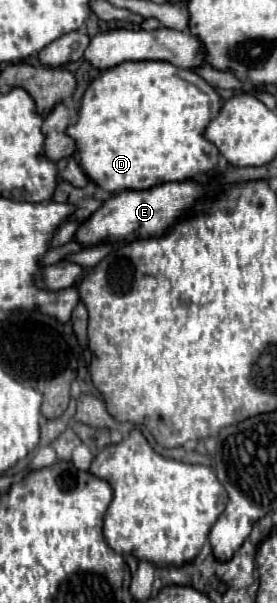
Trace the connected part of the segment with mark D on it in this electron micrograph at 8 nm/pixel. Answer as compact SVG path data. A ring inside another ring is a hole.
M127 61L107 69L83 95L79 121L69 127L69 137L77 141L81 167L101 189L119 193L123 189L149 189L159 183L185 181L213 171L219 161L217 147L205 139L205 127L219 113L221 97L195 71L177 69L167 61Z

